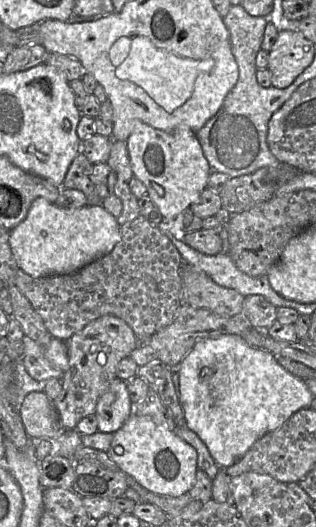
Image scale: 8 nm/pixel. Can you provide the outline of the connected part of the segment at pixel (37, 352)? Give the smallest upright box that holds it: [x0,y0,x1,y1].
[23,336,64,381]

